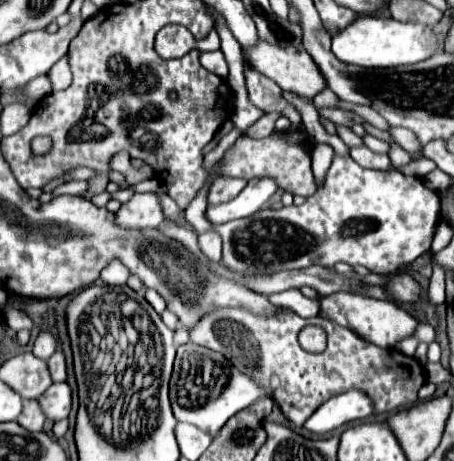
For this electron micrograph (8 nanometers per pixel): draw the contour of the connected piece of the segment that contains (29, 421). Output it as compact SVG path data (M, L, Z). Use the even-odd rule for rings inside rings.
M25 399L23 401L23 411L21 415L17 417L17 423L29 431L41 431L43 429L43 423L45 423L45 415L39 407L37 401L29 401Z

